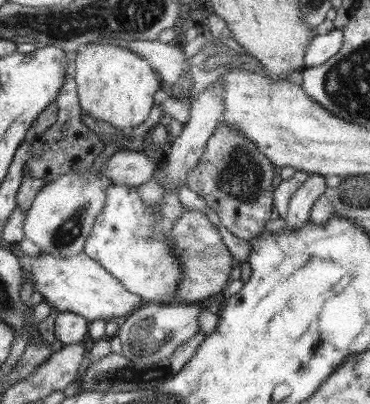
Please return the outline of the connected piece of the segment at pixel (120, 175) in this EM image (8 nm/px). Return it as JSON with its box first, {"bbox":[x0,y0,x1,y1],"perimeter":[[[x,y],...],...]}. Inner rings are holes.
{"bbox":[102,149,156,186],"perimeter":[[[122,149],[115,152],[102,171],[112,183],[138,186],[152,179],[156,165],[142,151]]]}

